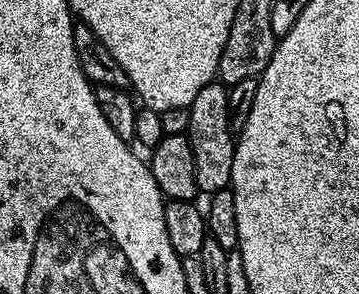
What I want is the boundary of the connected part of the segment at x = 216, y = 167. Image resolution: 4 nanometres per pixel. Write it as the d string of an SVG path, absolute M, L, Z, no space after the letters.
M214 80L199 91L199 96L188 106L189 128L187 137L195 156L195 180L202 195L212 196L220 190L230 189L231 164L235 156L235 130L231 125L228 108L229 91Z

